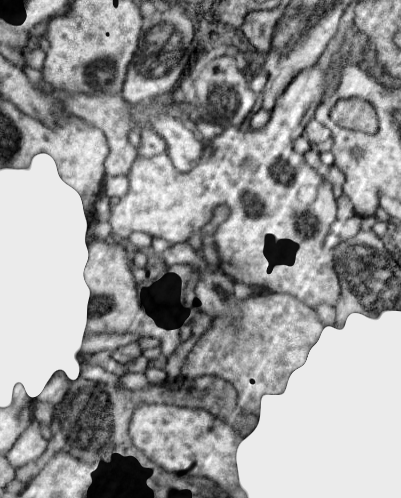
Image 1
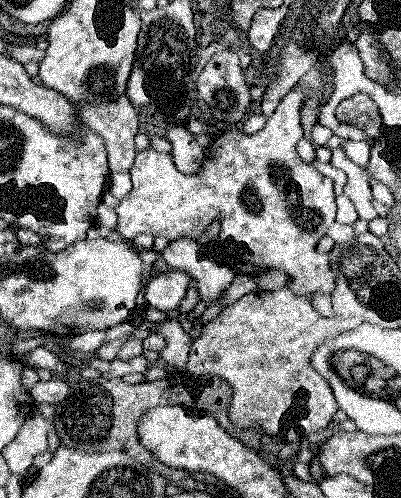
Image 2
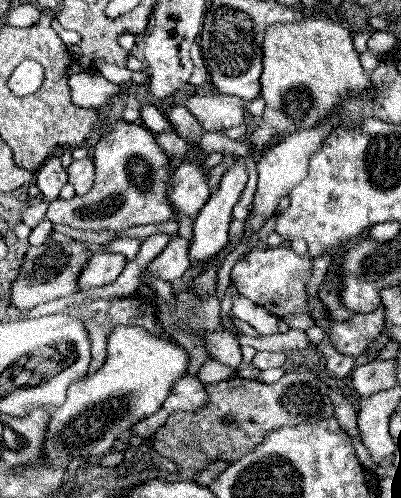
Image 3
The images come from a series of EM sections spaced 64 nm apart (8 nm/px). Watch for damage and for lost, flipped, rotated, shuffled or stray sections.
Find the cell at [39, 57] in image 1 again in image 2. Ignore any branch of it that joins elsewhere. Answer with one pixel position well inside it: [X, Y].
[22, 54]

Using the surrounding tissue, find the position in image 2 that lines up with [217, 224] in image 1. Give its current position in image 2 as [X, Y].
[217, 224]

